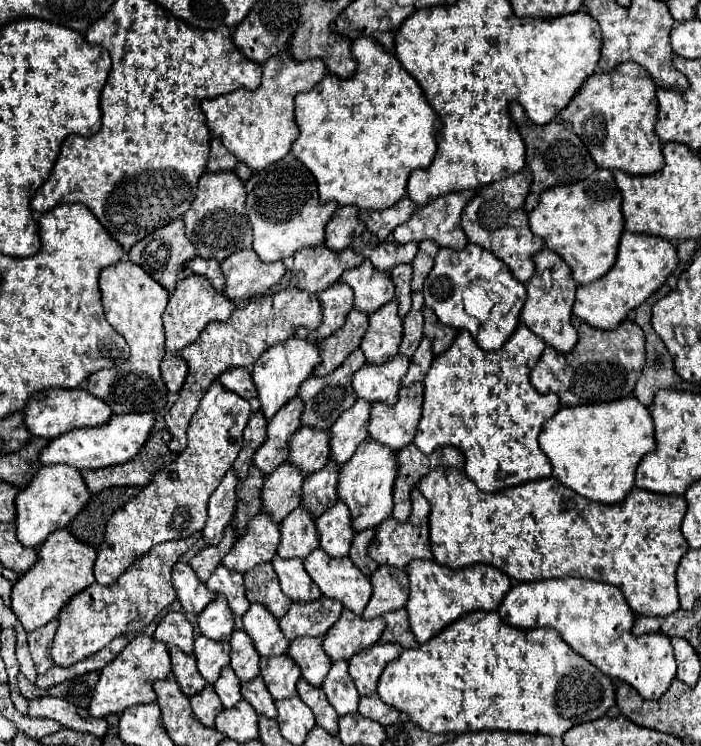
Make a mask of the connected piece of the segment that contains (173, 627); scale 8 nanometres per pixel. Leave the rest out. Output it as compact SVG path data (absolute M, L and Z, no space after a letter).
M169 611L157 625L153 637L165 645L179 647L187 655L193 653L193 627L183 613Z

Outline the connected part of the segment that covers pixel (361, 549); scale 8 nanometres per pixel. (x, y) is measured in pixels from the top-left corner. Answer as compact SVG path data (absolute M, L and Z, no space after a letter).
M365 529L363 533L357 533L357 535L353 537L351 551L349 551L349 559L351 559L351 561L361 569L361 573L367 575L367 577L379 567L379 563L373 561L373 559L367 555L367 545L369 545L371 537L375 537L375 529L371 529L371 531Z

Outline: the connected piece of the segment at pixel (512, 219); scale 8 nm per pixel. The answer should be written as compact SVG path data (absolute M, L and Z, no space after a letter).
M527 169L503 179L495 181L487 187L483 187L463 209L461 213L461 229L465 231L467 239L475 245L481 245L483 249L495 253L503 263L511 269L513 277L521 283L527 283L533 273L535 265L531 257L543 249L543 239L537 239L529 225L527 225L527 213L523 211L523 201L529 193L531 185L531 173Z

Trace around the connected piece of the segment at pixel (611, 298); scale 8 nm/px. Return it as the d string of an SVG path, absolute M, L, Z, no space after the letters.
M625 231L621 235L619 253L615 265L589 285L577 287L577 297L573 303L573 313L597 329L615 329L631 309L641 305L651 293L655 293L665 279L673 273L677 267L677 251L675 245L663 237L655 235L639 235Z

